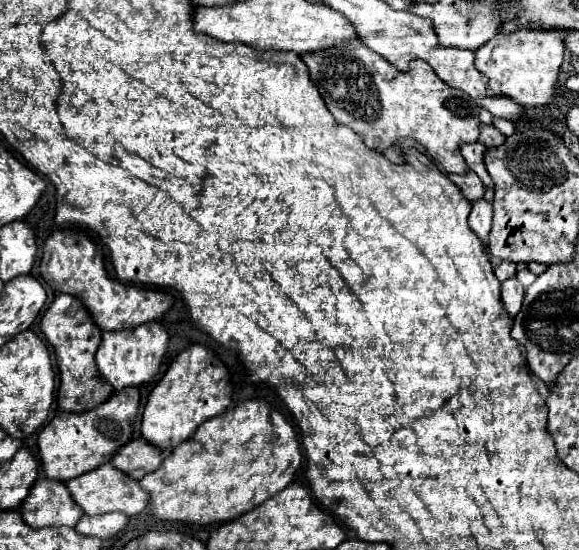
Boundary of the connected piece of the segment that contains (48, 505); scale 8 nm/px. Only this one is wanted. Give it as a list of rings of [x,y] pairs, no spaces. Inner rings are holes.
[[[37,479],[35,485],[31,487],[31,491],[29,491],[29,497],[21,505],[21,515],[23,515],[25,523],[35,527],[35,529],[41,529],[41,527],[61,527],[61,525],[75,527],[77,519],[81,519],[83,511],[71,499],[71,493],[65,487],[65,483],[57,483],[55,479]]]

